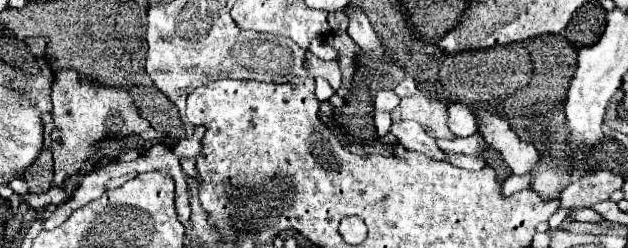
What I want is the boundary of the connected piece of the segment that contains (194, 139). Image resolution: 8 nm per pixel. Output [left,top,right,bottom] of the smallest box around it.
[174,126,206,158]

